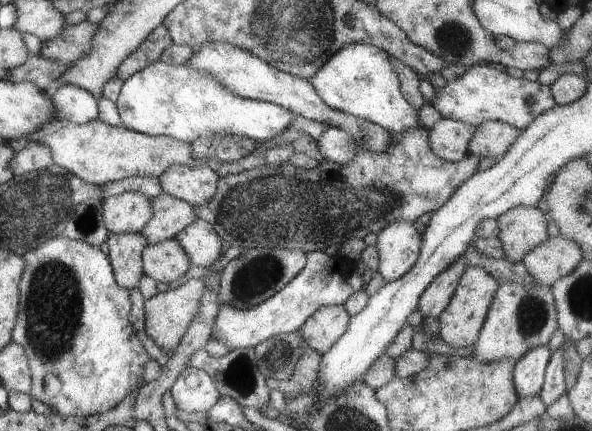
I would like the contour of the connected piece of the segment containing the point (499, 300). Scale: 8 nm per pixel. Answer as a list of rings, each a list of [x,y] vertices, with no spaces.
[[[502,283],[492,299],[486,320],[482,325],[478,340],[474,344],[476,350],[471,357],[476,357],[482,362],[492,362],[503,358],[511,358],[516,361],[531,348],[544,343],[548,344],[558,326],[557,306],[551,287],[538,283],[534,283],[533,286],[526,286],[522,283]]]

